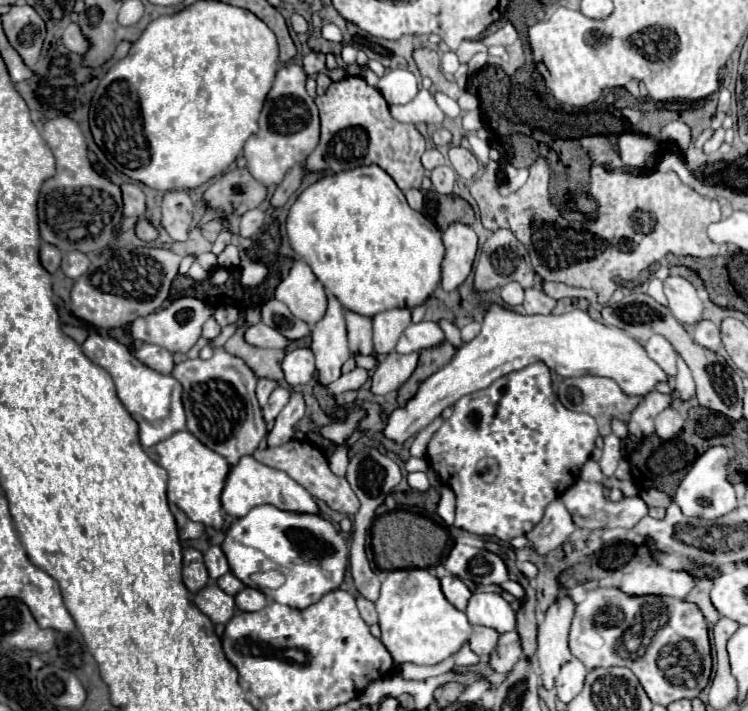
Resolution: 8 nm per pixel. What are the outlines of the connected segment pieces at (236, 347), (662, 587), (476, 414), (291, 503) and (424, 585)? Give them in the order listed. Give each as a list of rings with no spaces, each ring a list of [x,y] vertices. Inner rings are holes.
[[[239,327],[237,333],[223,345],[223,349],[239,359],[243,359],[251,371],[255,373],[257,379],[273,379],[273,381],[283,381],[283,371],[281,371],[281,359],[285,351],[281,349],[261,349],[245,343],[243,339],[243,329]]]
[[[643,567],[625,575],[619,589],[629,597],[643,597],[643,595],[667,595],[675,599],[683,599],[695,583],[685,571],[669,571],[663,567]]]
[[[533,363],[499,377],[483,391],[461,397],[453,407],[453,415],[431,437],[427,461],[437,473],[439,483],[451,487],[457,497],[455,527],[475,535],[511,541],[517,535],[529,533],[541,521],[547,503],[577,481],[585,459],[589,459],[595,447],[597,435],[597,423],[591,415],[569,411],[555,397],[549,367],[545,363]]]
[[[243,455],[239,463],[229,469],[229,475],[227,475],[227,481],[221,493],[221,503],[223,503],[225,513],[229,513],[231,517],[241,517],[251,507],[257,507],[261,503],[273,503],[275,507],[289,509],[289,511],[319,513],[313,497],[299,483],[295,483],[287,473],[259,463],[253,455]]]
[[[399,569],[399,571],[389,571],[385,573],[385,579],[381,583],[381,595],[375,603],[377,613],[379,613],[379,627],[381,627],[381,643],[387,647],[391,653],[393,661],[399,663],[415,663],[415,665],[437,665],[445,661],[447,657],[455,655],[463,643],[469,641],[471,637],[471,623],[463,611],[457,611],[445,595],[441,593],[439,579],[429,573],[429,569]]]

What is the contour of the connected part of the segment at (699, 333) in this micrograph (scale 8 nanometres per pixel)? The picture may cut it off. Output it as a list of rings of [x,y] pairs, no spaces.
[[[699,321],[699,323],[695,325],[695,329],[693,329],[693,339],[695,339],[699,345],[711,349],[711,351],[717,351],[717,349],[721,347],[719,327],[713,325],[711,321]]]

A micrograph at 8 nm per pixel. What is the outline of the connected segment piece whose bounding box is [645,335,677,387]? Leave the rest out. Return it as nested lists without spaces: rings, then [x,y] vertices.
[[[653,335],[647,343],[645,343],[645,351],[647,355],[665,371],[669,385],[675,385],[675,377],[677,377],[677,355],[673,351],[673,345],[661,337],[661,335]]]

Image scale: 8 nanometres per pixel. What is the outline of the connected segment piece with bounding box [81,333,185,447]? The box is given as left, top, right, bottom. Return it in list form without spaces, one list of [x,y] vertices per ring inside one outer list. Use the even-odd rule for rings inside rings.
[[[89,333],[81,349],[95,365],[101,365],[111,375],[119,401],[139,425],[139,441],[143,447],[151,447],[153,443],[159,443],[161,439],[167,439],[169,435],[185,429],[181,383],[177,383],[177,379],[149,369],[123,343],[119,343],[113,337]]]

